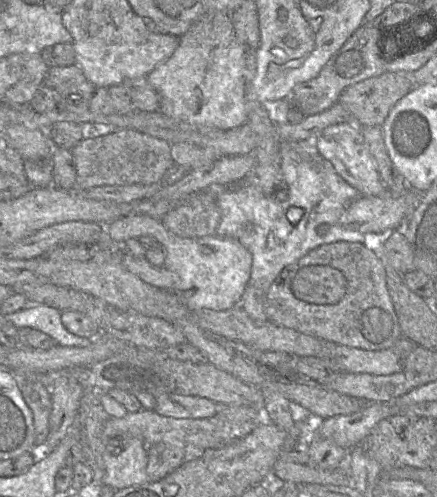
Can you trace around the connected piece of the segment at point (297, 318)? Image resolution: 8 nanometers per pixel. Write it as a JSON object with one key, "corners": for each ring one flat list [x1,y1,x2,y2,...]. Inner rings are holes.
{"corners":[[334,242,313,249,286,266,265,294,266,318,279,326,363,350,383,350,402,336,387,287,385,268,377,255,359,242]]}

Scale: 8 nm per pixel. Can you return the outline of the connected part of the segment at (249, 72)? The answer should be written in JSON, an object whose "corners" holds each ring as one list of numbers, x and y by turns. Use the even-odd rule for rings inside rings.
{"corners":[[215,11,199,18,179,38,173,55,147,75,147,81,160,96,159,112,192,125,227,131,248,121,247,94,256,67,257,50,247,49,236,37,231,13]]}

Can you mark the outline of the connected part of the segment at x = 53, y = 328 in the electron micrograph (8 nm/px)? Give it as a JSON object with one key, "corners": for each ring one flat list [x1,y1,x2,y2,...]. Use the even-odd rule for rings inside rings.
{"corners":[[30,304,22,310,3,316,17,328,31,328,50,336,58,345,71,347,89,345,91,339,77,336,64,327,61,312,57,308,43,304]]}

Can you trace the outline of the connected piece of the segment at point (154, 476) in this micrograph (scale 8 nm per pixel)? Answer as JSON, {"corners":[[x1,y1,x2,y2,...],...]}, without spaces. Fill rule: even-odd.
{"corners":[[158,443,147,452,146,473,154,481,161,480,185,462,185,445]]}

